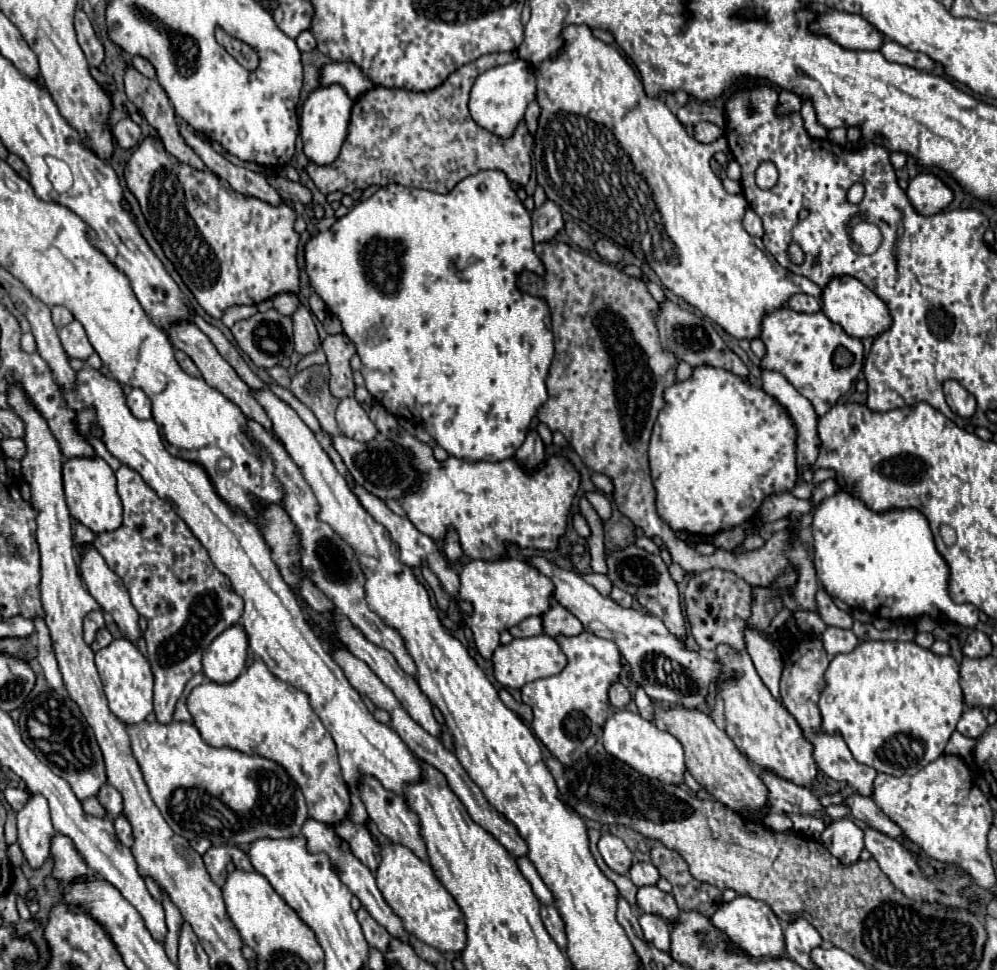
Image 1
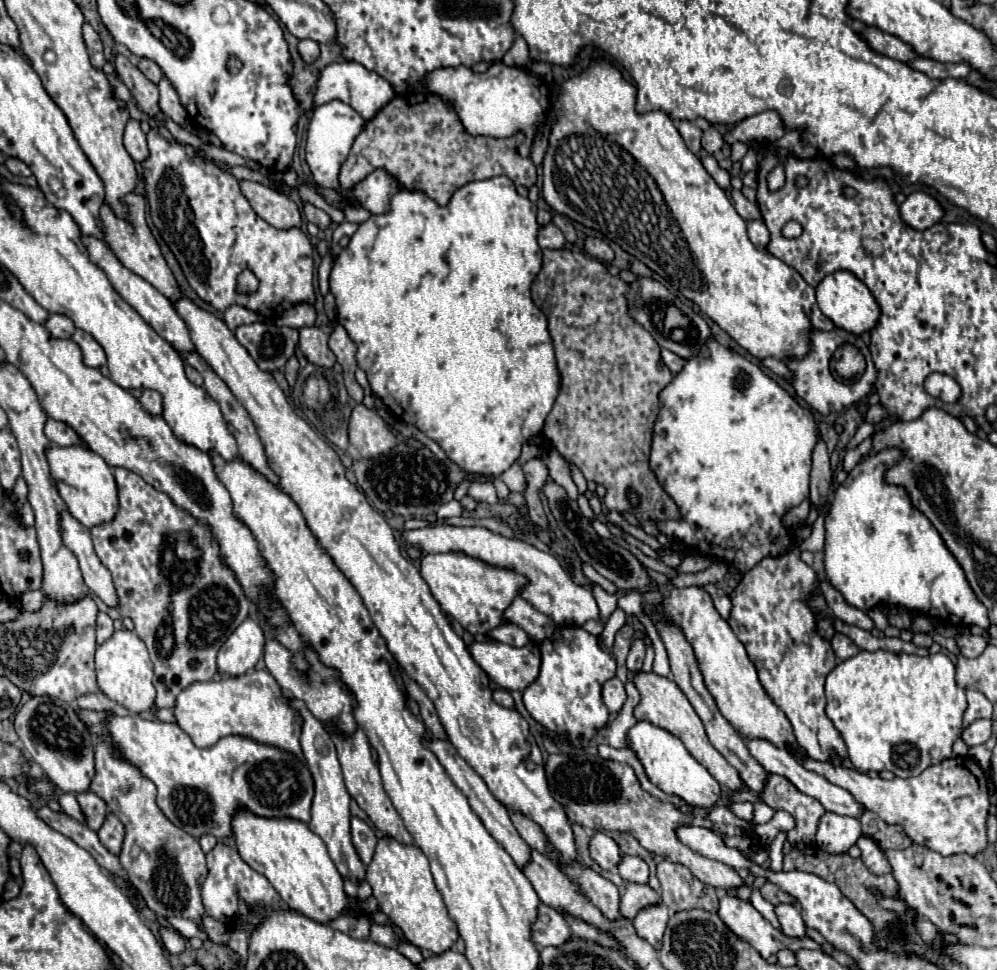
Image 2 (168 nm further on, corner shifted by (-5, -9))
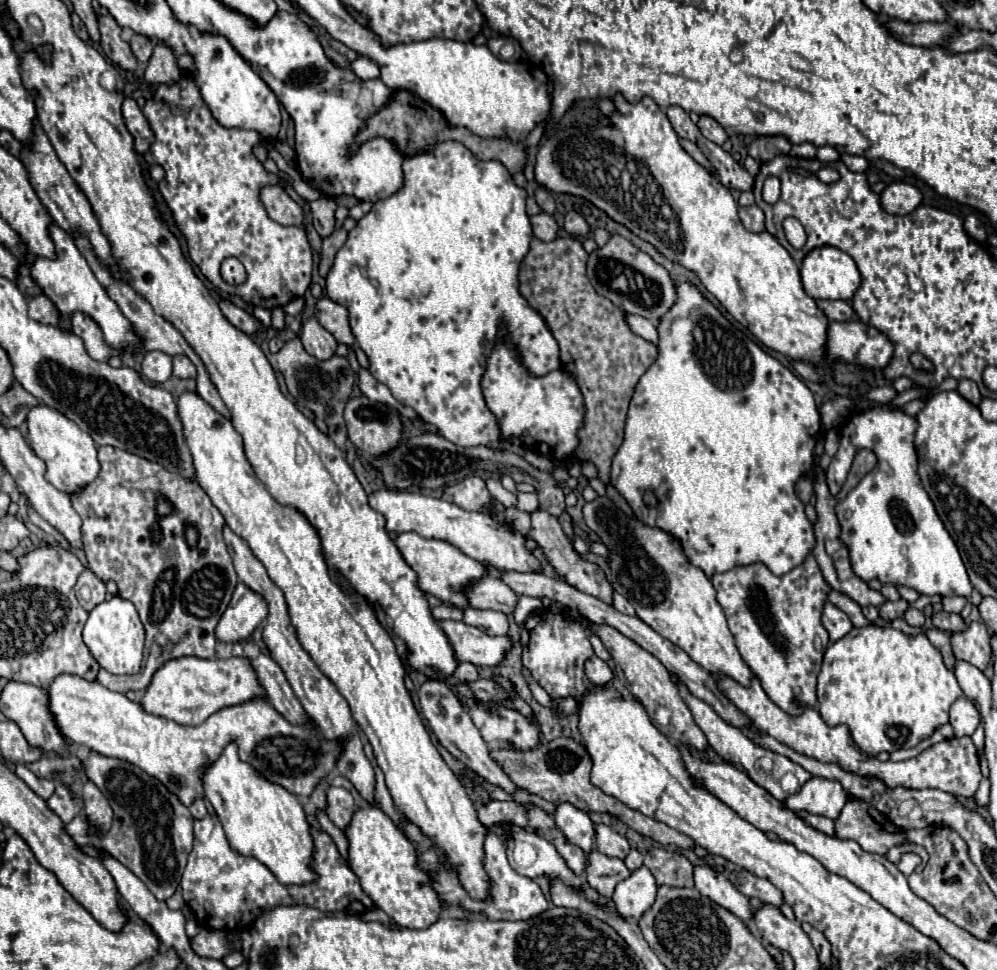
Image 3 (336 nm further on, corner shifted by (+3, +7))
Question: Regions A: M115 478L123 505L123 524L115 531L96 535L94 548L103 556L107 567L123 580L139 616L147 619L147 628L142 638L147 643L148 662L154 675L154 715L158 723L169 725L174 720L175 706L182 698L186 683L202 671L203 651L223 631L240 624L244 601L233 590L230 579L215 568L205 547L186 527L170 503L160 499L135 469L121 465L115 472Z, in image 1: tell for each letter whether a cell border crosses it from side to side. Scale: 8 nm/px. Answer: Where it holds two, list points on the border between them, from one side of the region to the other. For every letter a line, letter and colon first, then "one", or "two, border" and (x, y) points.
A: one

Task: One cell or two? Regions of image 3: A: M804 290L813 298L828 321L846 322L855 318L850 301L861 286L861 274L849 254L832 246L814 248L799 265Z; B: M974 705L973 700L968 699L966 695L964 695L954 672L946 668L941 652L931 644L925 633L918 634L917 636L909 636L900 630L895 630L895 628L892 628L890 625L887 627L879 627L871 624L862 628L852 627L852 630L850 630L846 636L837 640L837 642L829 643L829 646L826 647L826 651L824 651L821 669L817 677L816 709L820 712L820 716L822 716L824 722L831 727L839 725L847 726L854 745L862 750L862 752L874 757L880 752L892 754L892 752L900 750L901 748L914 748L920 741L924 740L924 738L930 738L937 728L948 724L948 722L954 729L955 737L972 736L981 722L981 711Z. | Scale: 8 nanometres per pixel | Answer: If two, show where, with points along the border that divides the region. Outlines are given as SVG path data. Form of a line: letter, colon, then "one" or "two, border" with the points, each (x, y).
A: two, border (815, 301), (818, 298), (822, 298), (843, 299), (849, 302)
B: two, border (963, 695), (949, 708), (949, 721)

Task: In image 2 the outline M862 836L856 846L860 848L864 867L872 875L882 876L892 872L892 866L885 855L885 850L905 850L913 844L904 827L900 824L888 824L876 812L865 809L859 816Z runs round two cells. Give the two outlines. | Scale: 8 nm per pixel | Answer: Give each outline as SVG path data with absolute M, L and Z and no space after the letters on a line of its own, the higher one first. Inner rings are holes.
M865 809L859 816L863 835L870 836L882 850L905 850L913 844L904 827L900 824L888 824L876 812Z
M860 836L856 846L862 852L861 860L864 862L864 867L868 868L872 875L882 876L892 872L892 866L888 862L885 851L870 836Z

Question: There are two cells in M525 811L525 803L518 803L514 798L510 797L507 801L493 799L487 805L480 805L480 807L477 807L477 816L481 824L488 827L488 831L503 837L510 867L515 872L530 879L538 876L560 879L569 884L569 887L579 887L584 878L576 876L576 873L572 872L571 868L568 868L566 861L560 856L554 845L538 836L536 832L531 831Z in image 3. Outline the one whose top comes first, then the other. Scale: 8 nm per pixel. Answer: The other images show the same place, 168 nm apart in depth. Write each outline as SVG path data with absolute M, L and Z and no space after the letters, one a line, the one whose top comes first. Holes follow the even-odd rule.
M510 797L507 801L493 799L487 805L480 805L477 807L477 816L481 824L487 827L492 827L492 824L510 823L531 831L525 811L525 803L518 803Z
M510 823L492 824L492 827L488 827L488 831L503 837L510 867L518 874L527 876L530 879L537 878L538 876L560 879L569 884L569 887L579 887L584 881L583 877L576 876L576 873L572 872L571 868L568 868L566 861L560 856L554 845L538 836L536 832L516 827L515 824Z

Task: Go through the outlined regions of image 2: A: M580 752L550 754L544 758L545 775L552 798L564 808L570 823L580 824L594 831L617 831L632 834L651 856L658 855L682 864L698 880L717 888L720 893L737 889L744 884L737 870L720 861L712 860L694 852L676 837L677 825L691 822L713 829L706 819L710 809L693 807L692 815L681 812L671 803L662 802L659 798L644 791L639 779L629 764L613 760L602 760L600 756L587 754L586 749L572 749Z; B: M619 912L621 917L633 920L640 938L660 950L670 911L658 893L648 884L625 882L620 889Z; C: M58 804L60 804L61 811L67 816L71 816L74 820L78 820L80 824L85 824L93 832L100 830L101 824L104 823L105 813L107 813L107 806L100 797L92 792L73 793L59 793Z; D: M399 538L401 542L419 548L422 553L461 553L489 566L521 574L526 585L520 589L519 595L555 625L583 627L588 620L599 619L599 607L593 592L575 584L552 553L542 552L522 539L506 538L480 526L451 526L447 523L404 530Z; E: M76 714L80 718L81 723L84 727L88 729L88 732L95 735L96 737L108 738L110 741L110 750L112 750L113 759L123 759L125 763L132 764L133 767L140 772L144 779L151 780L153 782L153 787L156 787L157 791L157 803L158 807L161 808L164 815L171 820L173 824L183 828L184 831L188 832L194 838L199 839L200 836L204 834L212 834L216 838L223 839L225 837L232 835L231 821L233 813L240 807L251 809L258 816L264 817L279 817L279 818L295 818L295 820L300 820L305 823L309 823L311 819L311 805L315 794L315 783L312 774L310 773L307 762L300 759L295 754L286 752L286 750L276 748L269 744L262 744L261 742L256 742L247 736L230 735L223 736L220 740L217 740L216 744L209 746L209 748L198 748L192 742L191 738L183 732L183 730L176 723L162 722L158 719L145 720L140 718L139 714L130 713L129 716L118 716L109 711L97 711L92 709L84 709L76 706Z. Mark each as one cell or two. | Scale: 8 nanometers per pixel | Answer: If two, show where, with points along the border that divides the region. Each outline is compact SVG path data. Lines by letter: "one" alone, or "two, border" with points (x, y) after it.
A: one
B: two, border (661, 901), (645, 905), (632, 917), (633, 919)
C: two, border (75, 795), (80, 809), (85, 823)
D: one
E: one

